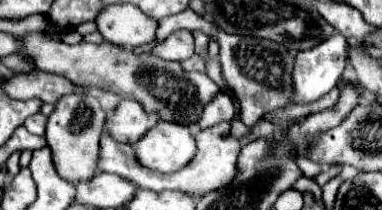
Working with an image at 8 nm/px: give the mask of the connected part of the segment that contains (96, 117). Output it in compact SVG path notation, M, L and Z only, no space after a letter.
M67 95L57 105L53 115L47 123L47 143L53 153L53 165L61 179L67 179L69 183L77 181L89 181L93 175L99 173L97 159L99 159L99 137L105 123L105 111L101 109L99 101L91 95Z

